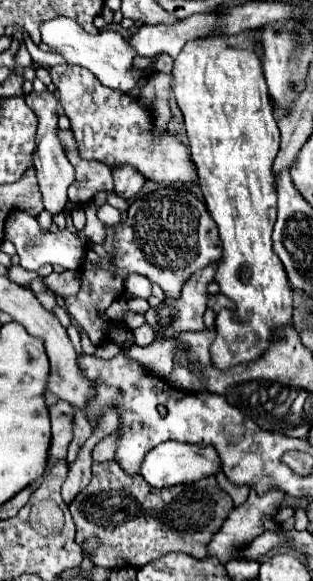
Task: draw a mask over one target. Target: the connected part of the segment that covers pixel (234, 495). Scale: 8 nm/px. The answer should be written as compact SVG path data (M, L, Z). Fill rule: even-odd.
M219 471L217 475L215 475L217 483L221 489L223 489L233 500L234 506L238 507L243 504L249 494L250 488L247 485L238 486L233 483L226 483L227 478L223 471Z

